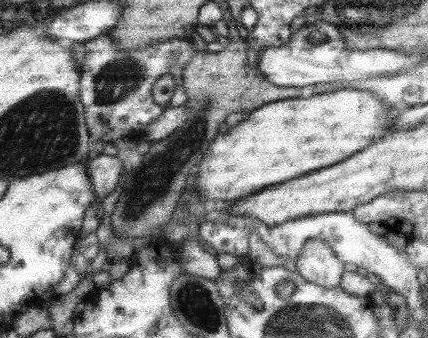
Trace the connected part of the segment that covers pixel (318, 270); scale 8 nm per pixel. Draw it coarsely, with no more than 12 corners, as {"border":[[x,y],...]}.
{"border":[[309,241],[296,260],[307,282],[337,288],[345,272],[325,242]]}

